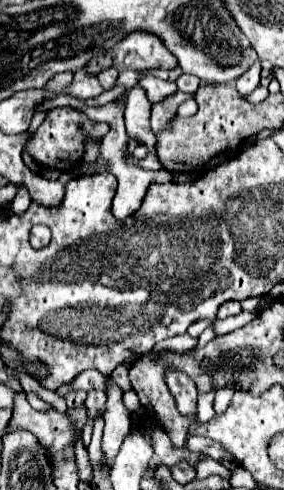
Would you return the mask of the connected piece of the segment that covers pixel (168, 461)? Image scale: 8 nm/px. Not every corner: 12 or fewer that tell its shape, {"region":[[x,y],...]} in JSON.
{"region":[[153,430],[152,468],[160,463],[171,467],[182,459],[194,467],[198,453],[173,448],[168,435]]}

